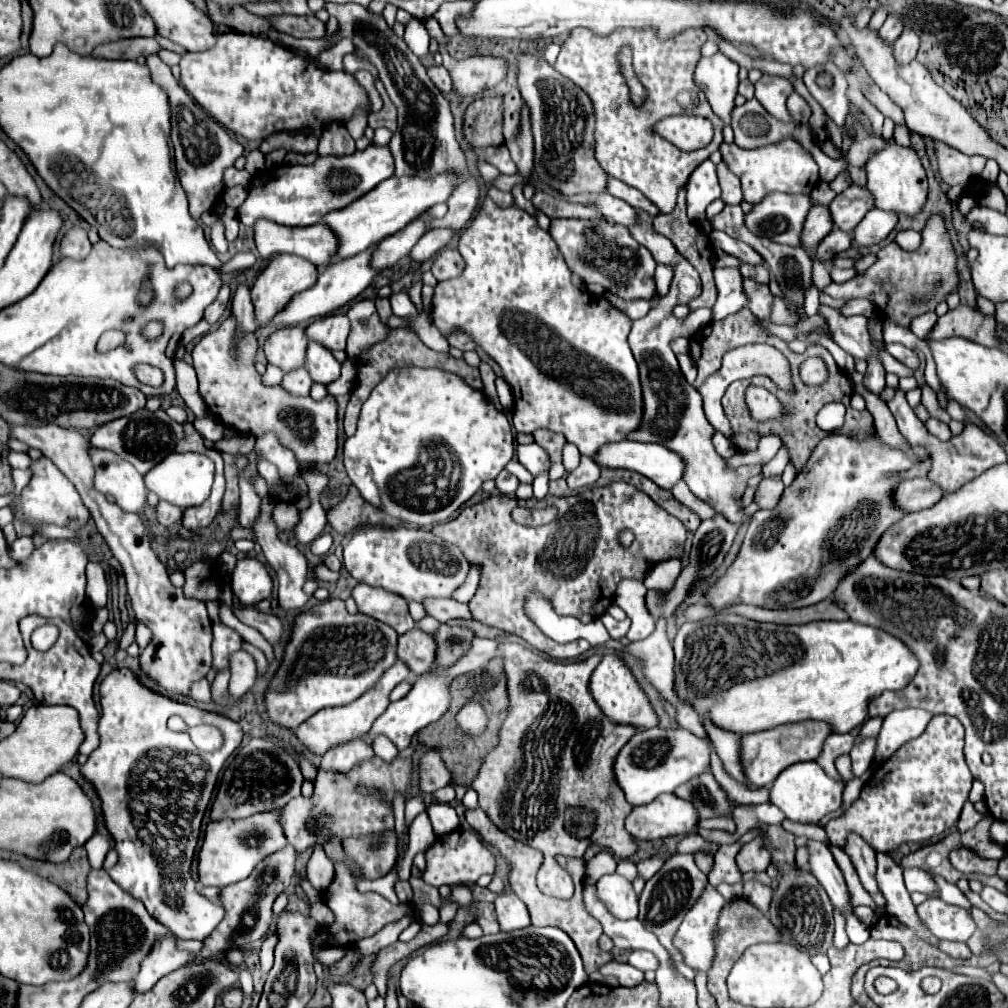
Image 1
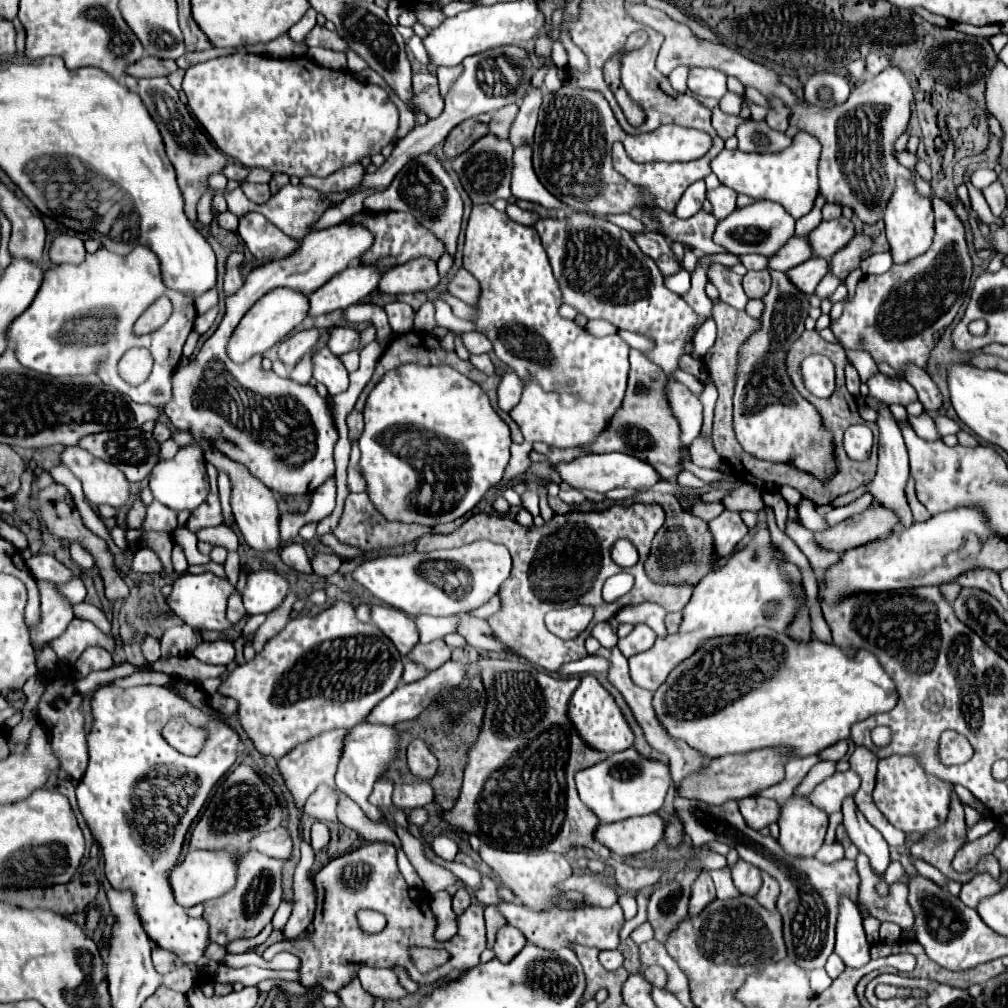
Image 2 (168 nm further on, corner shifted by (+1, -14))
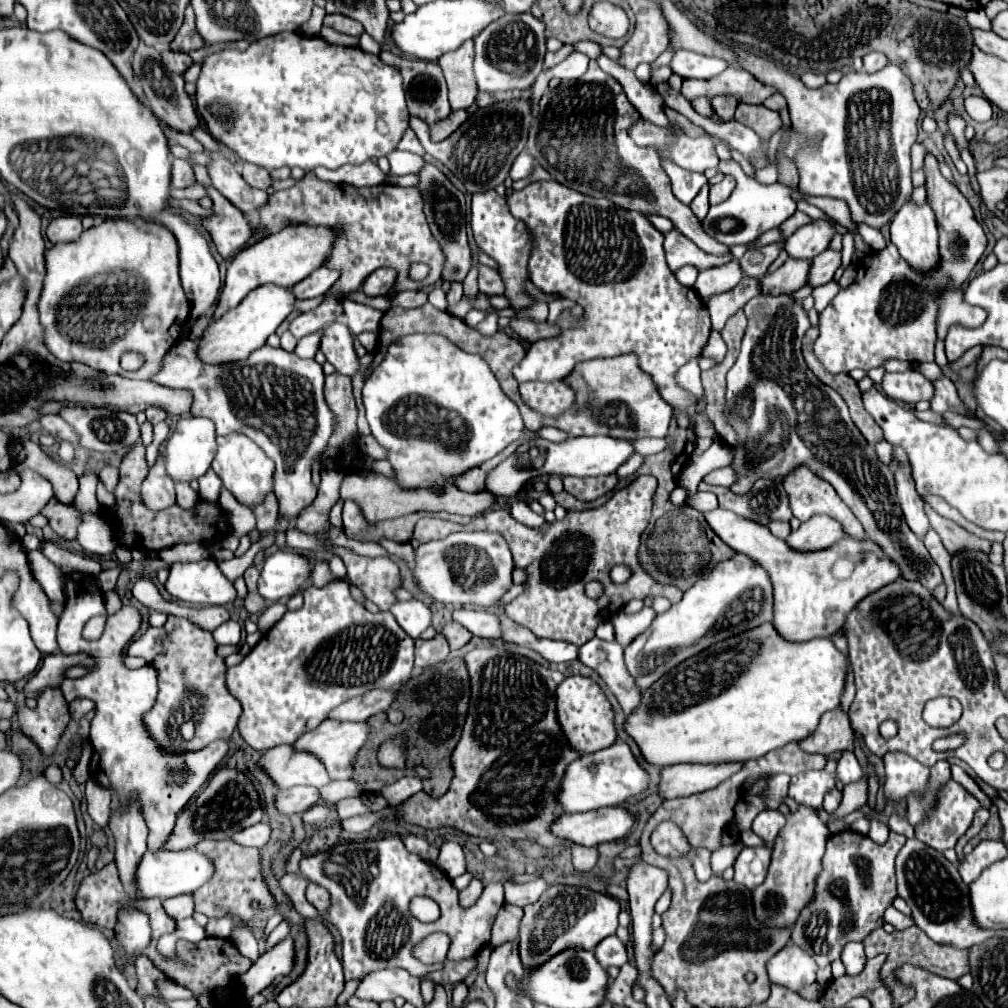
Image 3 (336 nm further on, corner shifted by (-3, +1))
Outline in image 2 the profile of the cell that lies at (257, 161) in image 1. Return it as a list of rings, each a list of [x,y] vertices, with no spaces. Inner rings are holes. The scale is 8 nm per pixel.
[[[232,161],[232,163],[228,163],[228,167],[224,169],[226,173],[226,177],[228,179],[236,179],[236,181],[244,181],[246,177],[248,177],[248,173],[250,173],[250,169],[244,169],[240,163],[236,163],[236,161]]]

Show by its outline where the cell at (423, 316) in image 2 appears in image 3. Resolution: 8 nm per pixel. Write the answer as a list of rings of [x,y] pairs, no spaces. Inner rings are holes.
[[[440,286],[430,288],[428,302],[430,302],[430,304],[434,304],[436,308],[440,308],[440,310],[446,310],[446,306],[448,306],[448,302],[446,302],[446,294],[444,294],[444,290],[442,290]]]

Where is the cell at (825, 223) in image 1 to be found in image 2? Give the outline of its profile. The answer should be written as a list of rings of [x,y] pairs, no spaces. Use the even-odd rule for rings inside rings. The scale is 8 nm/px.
[[[808,235],[792,237],[774,257],[770,257],[768,267],[788,273],[792,267],[808,261],[810,257],[812,257],[812,247],[808,243]]]

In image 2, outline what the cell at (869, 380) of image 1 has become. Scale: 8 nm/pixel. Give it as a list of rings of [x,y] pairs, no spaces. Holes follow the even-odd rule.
[[[876,401],[878,405],[878,429],[880,429],[880,451],[878,451],[878,473],[874,477],[874,481],[866,487],[874,499],[878,499],[882,505],[894,509],[898,513],[898,517],[902,519],[902,527],[910,527],[912,525],[912,513],[910,513],[910,507],[906,503],[906,495],[904,495],[904,487],[906,487],[906,481],[908,481],[908,451],[906,451],[906,445],[904,445],[904,439],[902,439],[902,433],[900,433],[900,427],[894,419],[894,415],[890,413],[888,405],[886,403],[880,403]]]

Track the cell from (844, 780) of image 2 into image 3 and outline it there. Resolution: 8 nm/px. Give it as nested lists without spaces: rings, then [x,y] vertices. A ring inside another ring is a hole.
[[[818,770],[818,772],[802,772],[802,774],[792,776],[788,796],[794,798],[798,804],[820,808],[824,794],[832,786],[836,786],[834,784],[834,774],[826,774],[824,770]]]

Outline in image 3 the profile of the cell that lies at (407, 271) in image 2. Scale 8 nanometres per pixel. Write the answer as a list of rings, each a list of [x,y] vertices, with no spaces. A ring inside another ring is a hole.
[[[378,268],[376,272],[372,272],[364,284],[362,284],[362,292],[366,296],[382,296],[382,294],[388,294],[388,290],[392,288],[396,280],[396,270],[392,268]]]

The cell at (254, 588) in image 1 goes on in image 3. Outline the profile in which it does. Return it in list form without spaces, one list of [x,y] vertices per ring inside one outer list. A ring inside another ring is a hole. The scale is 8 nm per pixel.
[[[276,550],[264,562],[258,592],[268,602],[278,602],[300,592],[310,580],[310,562],[290,550]]]

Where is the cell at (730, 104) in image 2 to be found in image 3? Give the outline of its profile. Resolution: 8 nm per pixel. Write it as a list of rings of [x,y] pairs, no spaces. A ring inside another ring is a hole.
[[[714,96],[712,100],[712,110],[724,120],[730,122],[734,118],[734,110],[738,106],[738,100],[734,96]]]

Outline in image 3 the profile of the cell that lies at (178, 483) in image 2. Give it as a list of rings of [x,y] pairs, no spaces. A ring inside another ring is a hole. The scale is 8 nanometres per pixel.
[[[188,416],[180,418],[176,430],[170,434],[164,454],[166,454],[166,470],[174,480],[194,480],[200,478],[212,464],[216,456],[216,442],[214,442],[214,424],[208,418],[198,418],[198,416]]]

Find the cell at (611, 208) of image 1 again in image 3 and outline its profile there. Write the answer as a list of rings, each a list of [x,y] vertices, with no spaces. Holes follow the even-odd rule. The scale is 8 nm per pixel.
[[[670,230],[664,236],[666,236],[664,250],[666,250],[668,266],[672,272],[680,270],[682,266],[694,266],[698,272],[702,272],[702,270],[716,268],[716,266],[722,266],[722,264],[728,264],[730,260],[734,260],[734,256],[730,252],[728,252],[728,256],[706,254],[692,240],[688,240],[684,234],[680,234],[676,230]]]

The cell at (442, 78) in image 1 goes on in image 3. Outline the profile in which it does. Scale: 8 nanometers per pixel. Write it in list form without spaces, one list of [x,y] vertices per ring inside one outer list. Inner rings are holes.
[[[394,58],[394,64],[404,78],[410,114],[422,118],[426,124],[444,120],[450,114],[450,104],[440,66],[428,60],[406,58]]]

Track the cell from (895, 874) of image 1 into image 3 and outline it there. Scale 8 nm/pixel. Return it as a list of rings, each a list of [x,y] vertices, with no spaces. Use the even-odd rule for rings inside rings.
[[[844,750],[842,752],[842,756],[838,758],[836,774],[842,778],[844,784],[854,782],[854,780],[858,780],[862,776],[862,768],[860,768],[860,764],[858,764],[858,760],[856,760],[852,750]]]

